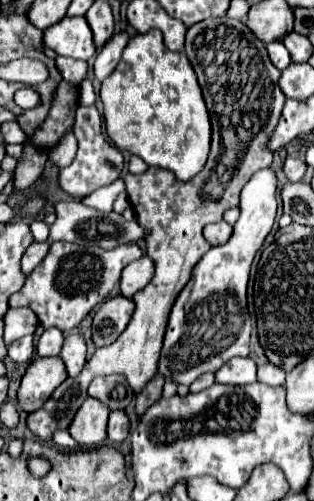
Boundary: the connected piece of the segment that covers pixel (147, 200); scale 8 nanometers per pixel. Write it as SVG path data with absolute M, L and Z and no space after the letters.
M223 16L223 20L203 20L201 24L189 26L183 50L185 50L185 54L187 54L187 58L189 58L189 62L191 62L197 78L199 78L199 86L203 90L203 98L205 98L205 104L207 104L207 110L211 116L213 140L211 140L211 152L209 152L207 164L189 182L179 182L171 170L161 170L155 166L151 166L147 172L143 172L139 176L127 174L123 178L125 190L129 194L129 202L131 202L135 216L137 216L137 222L145 230L145 252L155 262L155 276L143 290L139 290L133 296L133 302L137 308L135 308L135 314L133 314L129 326L119 336L119 340L115 340L115 344L111 344L111 346L97 348L93 358L85 364L83 372L77 378L67 378L51 394L51 398L49 398L51 402L47 400L37 412L27 416L27 426L39 440L51 440L53 430L69 428L75 412L79 410L81 400L87 398L87 388L95 377L123 374L127 378L127 382L131 384L135 394L139 394L149 384L149 380L157 374L159 352L163 346L163 336L167 330L171 308L173 308L179 292L189 282L193 266L211 248L201 234L203 226L211 224L211 222L221 222L223 214L227 210L237 208L239 206L239 194L241 194L241 188L245 186L245 182L255 172L259 172L261 168L271 166L273 152L267 148L267 144L271 140L271 134L275 132L275 126L279 124L281 110L283 110L283 104L287 98L279 88L279 74L281 72L271 64L265 44L257 36L253 36L253 32L241 20L233 20L233 18Z

